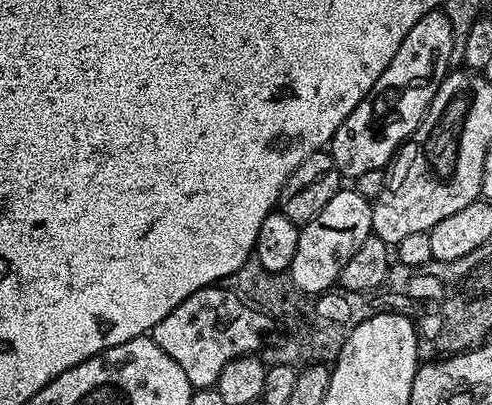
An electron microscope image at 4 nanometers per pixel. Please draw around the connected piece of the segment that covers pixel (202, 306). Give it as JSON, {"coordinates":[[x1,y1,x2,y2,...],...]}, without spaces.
{"coordinates":[[210,287,183,299,171,315,151,330,151,336,156,345,179,363,194,389,211,389,217,384,219,371,223,371,231,359,256,354,266,344,265,337,272,335,273,323,272,316,244,306,230,289]]}

